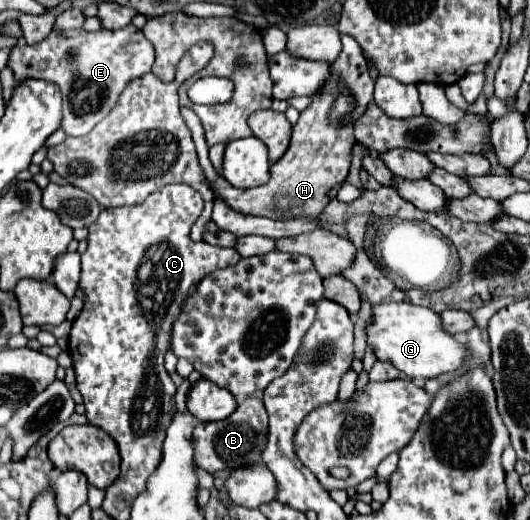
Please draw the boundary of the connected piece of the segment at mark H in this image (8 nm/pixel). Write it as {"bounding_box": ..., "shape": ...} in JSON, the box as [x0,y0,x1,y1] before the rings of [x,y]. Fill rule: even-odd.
{"bounding_box":[181,98,355,220],"shape":[[[311,98],[311,106],[301,112],[299,122],[293,126],[293,138],[287,152],[271,166],[271,178],[265,186],[257,188],[235,188],[225,178],[217,176],[215,168],[209,162],[209,146],[205,140],[205,132],[201,126],[201,120],[191,108],[181,108],[181,116],[185,118],[193,142],[197,146],[199,162],[207,174],[207,182],[211,188],[217,190],[217,194],[237,212],[251,214],[251,216],[265,216],[271,220],[289,220],[289,218],[305,218],[313,216],[317,218],[321,210],[329,204],[327,192],[331,186],[345,182],[349,172],[349,156],[351,146],[355,144],[353,138],[353,126],[347,126],[343,130],[337,130],[337,124],[329,126],[327,114],[329,114],[329,102],[331,98]]]}

